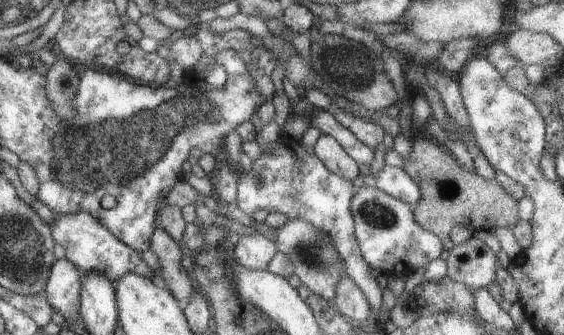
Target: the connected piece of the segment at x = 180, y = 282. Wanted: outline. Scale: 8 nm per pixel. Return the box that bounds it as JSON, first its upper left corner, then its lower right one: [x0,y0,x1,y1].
[148,226,196,300]

